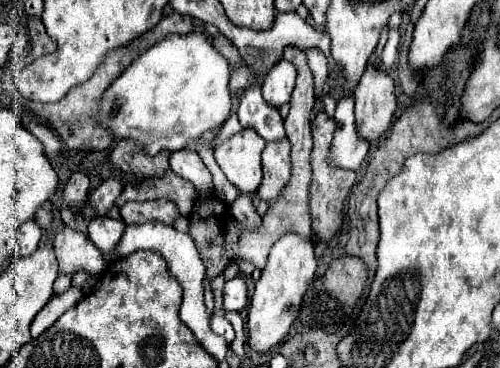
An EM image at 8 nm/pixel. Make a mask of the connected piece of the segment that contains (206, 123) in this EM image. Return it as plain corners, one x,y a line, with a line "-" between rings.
191,31
187,35
169,35
155,47
141,53
115,83
107,89
99,103
101,123
109,127
115,141
135,139
145,145
147,155
157,155
159,151
183,149
191,139
197,139
209,129
219,129
231,113
231,91
229,91
231,65
223,55
219,55
205,31

